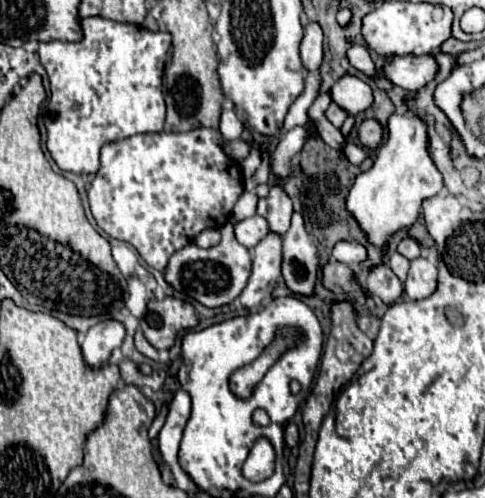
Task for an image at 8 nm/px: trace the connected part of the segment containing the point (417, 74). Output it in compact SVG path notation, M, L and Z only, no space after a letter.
M395 56L387 60L383 76L395 86L417 92L435 78L437 70L439 66L433 56Z

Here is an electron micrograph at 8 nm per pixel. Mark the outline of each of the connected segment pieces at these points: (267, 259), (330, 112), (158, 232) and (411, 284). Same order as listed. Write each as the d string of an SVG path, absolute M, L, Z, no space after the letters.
M269 232L263 242L253 248L253 270L239 300L247 310L255 310L273 292L281 266L281 236Z
M331 102L329 104L329 108L325 110L325 118L339 130L341 126L343 126L343 122L345 122L345 118L347 118L347 112L345 110L341 110L335 102Z
M199 128L187 134L135 134L101 150L101 168L89 188L89 206L97 226L115 240L131 244L147 266L165 270L171 254L195 240L205 228L221 228L243 194L243 176L235 160L221 150L219 130Z
M425 258L411 260L411 270L405 280L405 292L411 300L427 298L437 288L437 266Z

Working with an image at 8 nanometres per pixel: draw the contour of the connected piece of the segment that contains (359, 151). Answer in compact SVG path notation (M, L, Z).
M347 143L343 152L349 162L354 165L361 164L367 157L365 150L355 143Z

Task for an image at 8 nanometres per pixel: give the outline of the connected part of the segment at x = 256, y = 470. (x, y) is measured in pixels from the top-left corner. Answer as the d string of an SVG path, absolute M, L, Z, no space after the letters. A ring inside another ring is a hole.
M259 438L259 442L255 442L255 446L249 450L249 456L241 472L247 480L261 482L273 474L273 466L275 466L275 450L265 438Z

